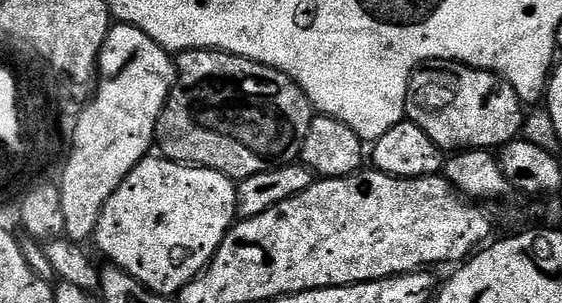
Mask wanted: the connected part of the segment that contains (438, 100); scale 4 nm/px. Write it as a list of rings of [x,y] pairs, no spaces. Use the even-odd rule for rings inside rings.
[[[441,62],[414,72],[405,110],[412,124],[449,154],[462,150],[497,150],[518,139],[526,111],[517,97],[517,89],[509,81],[502,80],[496,72],[456,62]]]

